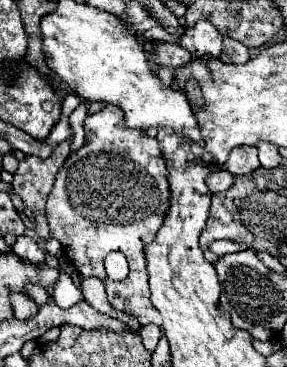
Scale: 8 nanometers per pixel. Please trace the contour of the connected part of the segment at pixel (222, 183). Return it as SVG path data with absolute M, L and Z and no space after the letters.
M216 171L216 173L210 173L210 175L208 175L206 183L208 183L208 189L210 189L212 193L220 193L220 191L232 187L234 175L228 173L228 171Z

